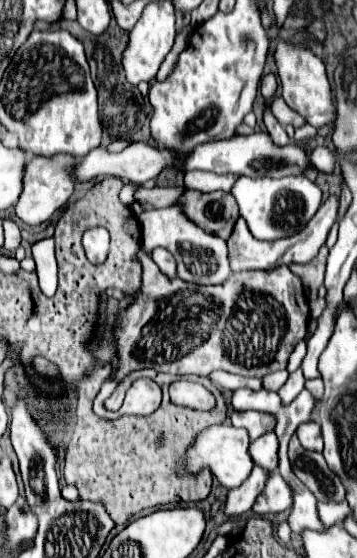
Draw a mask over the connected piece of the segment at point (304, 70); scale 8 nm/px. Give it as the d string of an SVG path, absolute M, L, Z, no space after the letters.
M279 42L275 48L275 62L281 78L283 98L289 108L299 112L311 126L325 126L335 120L335 106L331 102L331 86L325 72L325 64L311 50Z

